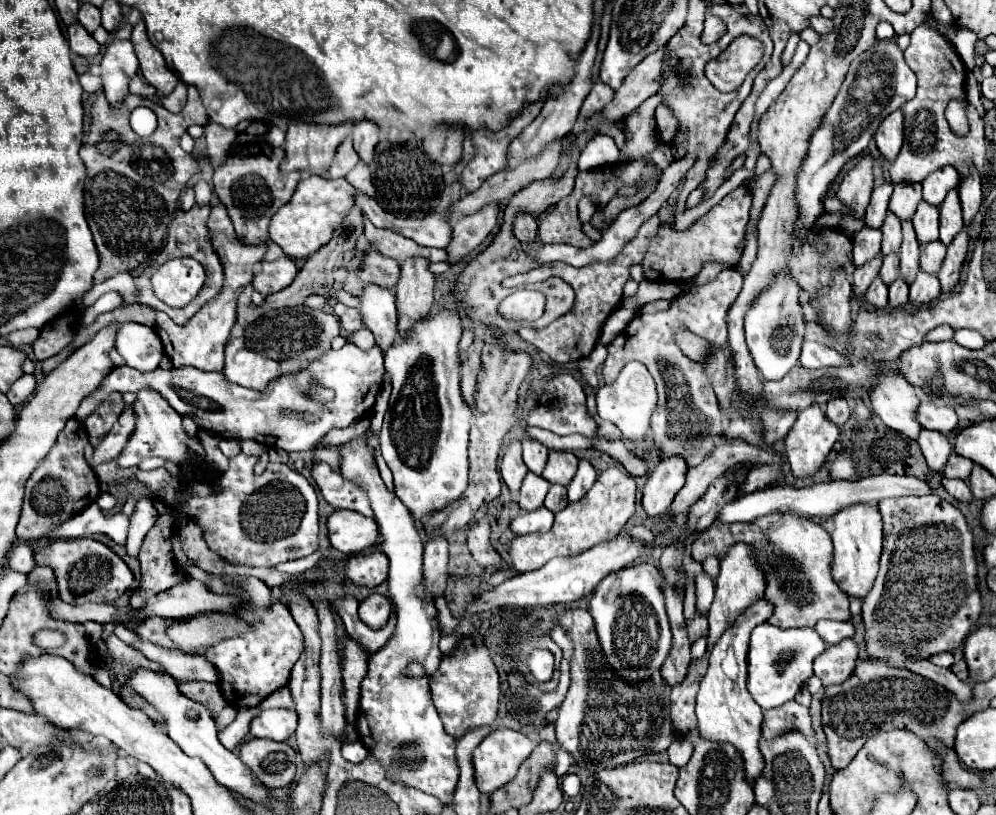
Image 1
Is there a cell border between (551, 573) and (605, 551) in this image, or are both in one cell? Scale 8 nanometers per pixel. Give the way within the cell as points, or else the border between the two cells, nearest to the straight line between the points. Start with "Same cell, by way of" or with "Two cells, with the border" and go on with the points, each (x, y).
Same cell, by way of (580, 572)

